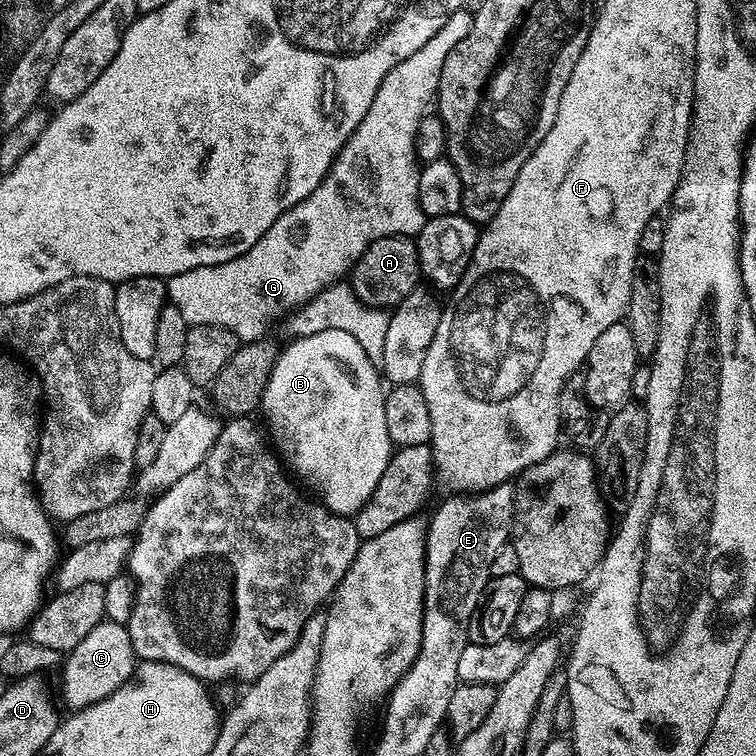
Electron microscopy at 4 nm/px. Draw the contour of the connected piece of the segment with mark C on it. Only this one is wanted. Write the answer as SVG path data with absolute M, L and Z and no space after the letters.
M110 619L101 620L74 650L67 653L62 664L60 676L60 696L68 710L79 710L86 706L94 706L94 702L102 702L114 690L122 687L132 673L136 671L138 657L130 642L130 634L123 624L116 624Z

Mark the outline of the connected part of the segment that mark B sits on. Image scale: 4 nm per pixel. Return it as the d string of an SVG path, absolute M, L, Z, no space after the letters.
M327 328L318 334L295 337L295 339L288 343L292 344L287 345L285 343L276 356L276 361L270 370L270 376L264 386L264 393L260 396L258 408L261 413L264 411L264 420L268 423L268 428L266 427L267 435L274 445L275 451L278 453L279 459L291 469L294 476L294 471L296 471L297 477L295 476L295 479L305 489L312 488L313 493L311 492L311 495L319 503L339 516L355 517L356 512L362 510L362 506L366 504L370 498L370 494L374 492L374 486L378 484L378 478L382 478L382 470L386 470L386 466L394 451L394 445L390 438L390 430L386 428L386 406L384 405L386 388L384 384L383 386L380 385L380 382L382 383L381 369L378 367L377 361L372 360L370 354L366 354L366 350L362 350L358 338L346 334L346 330Z

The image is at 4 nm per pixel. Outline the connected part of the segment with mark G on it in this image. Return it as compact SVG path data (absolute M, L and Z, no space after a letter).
M467 7L449 11L444 25L410 58L398 62L382 84L378 86L378 94L374 94L374 102L370 102L370 110L350 134L342 150L334 158L330 170L322 178L322 182L309 196L302 198L294 206L290 206L280 217L238 258L230 258L230 262L222 262L214 266L198 266L194 270L186 270L182 274L167 277L166 296L170 304L182 312L189 326L193 324L209 324L222 326L236 335L237 341L258 340L265 335L264 330L275 316L283 317L304 304L321 289L337 283L347 277L354 263L362 255L372 241L384 236L415 237L422 230L426 219L422 206L418 206L418 178L421 165L415 154L415 130L419 120L429 111L433 103L440 71L444 60L470 34L473 13Z

